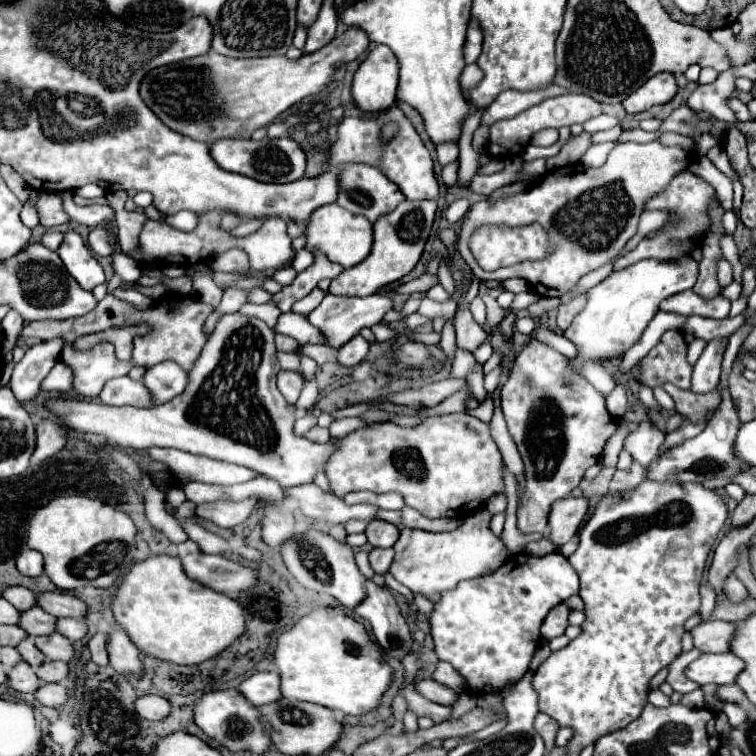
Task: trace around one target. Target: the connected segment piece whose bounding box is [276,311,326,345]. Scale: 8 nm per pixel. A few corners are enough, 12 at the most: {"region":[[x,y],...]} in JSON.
{"region":[[280,315],[276,331],[300,345],[326,341],[304,315]]}

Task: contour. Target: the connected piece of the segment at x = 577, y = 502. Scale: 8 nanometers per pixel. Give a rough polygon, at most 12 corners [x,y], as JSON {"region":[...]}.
{"region":[[564,497],[548,515],[548,539],[564,545],[576,535],[586,497]]}

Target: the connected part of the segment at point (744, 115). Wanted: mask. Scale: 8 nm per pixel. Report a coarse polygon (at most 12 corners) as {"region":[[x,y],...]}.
{"region":[[736,91],[728,99],[728,107],[742,121],[750,121],[748,107],[738,99]]}

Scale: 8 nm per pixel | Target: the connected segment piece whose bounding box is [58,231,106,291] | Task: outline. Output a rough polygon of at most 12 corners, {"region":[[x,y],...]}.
{"region":[[78,233],[64,235],[58,255],[84,291],[106,281]]}

